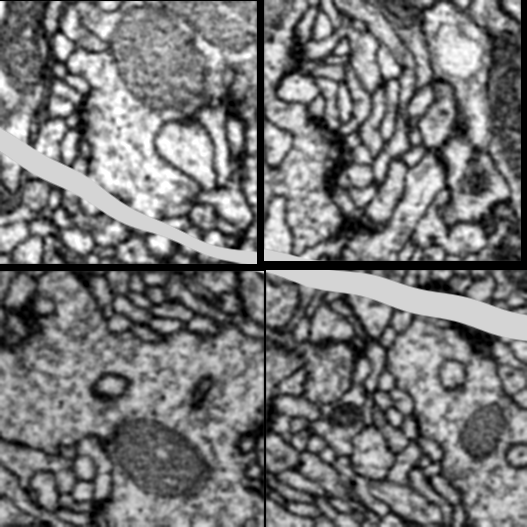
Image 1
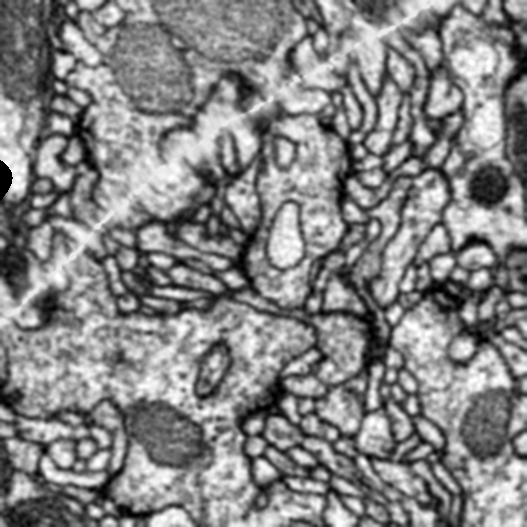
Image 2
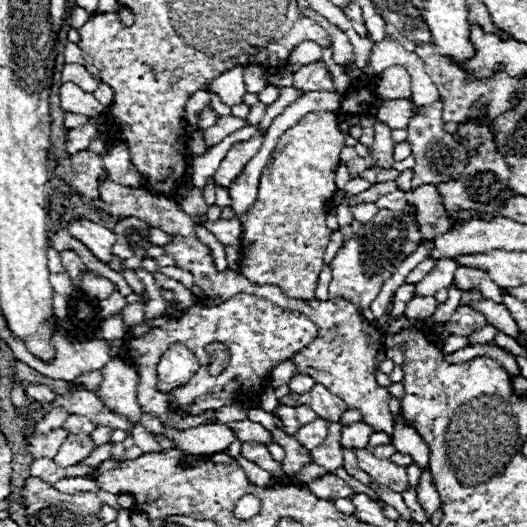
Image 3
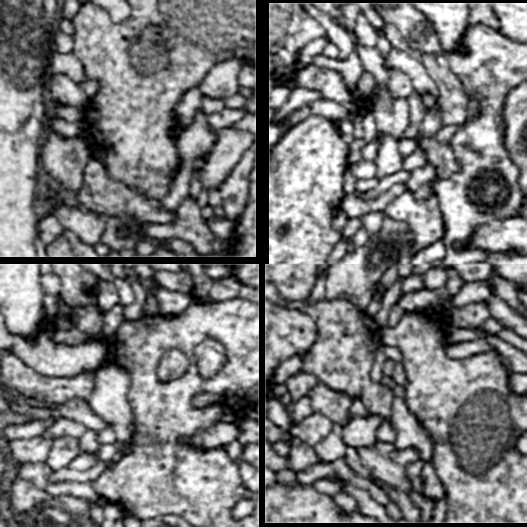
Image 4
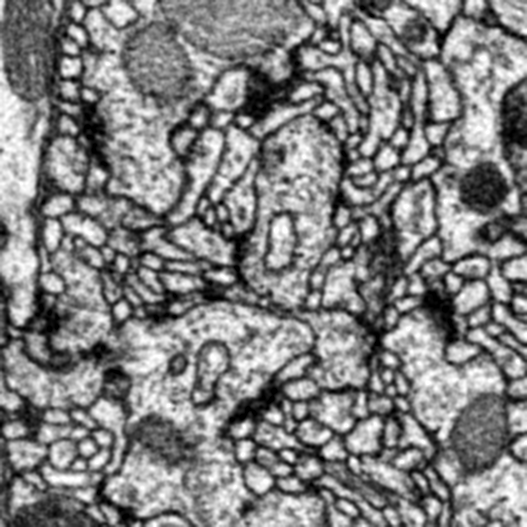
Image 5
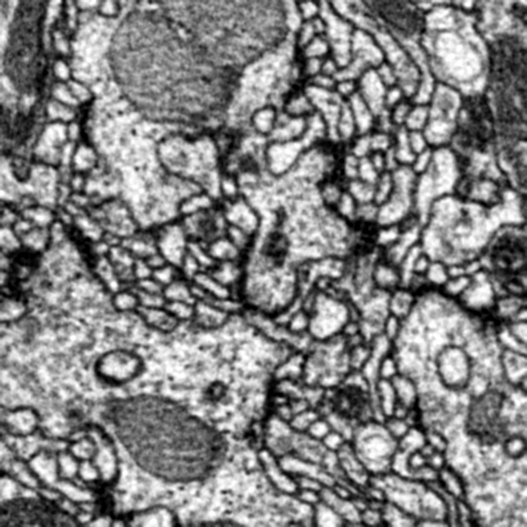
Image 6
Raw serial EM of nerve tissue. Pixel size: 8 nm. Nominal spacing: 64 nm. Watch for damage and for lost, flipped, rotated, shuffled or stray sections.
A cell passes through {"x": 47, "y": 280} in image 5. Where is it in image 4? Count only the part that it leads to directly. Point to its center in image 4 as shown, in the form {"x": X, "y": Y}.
{"x": 52, "y": 285}

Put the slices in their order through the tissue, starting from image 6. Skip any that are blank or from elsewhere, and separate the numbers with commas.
6, 1, 2, 5, 4, 3

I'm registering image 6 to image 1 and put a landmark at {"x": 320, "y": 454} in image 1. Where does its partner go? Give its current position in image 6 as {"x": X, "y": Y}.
{"x": 322, "y": 438}

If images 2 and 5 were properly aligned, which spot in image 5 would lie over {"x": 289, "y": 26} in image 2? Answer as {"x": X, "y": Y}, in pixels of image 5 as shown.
{"x": 295, "y": 22}

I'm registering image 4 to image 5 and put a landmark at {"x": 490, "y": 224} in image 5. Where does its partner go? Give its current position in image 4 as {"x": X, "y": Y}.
{"x": 495, "y": 227}

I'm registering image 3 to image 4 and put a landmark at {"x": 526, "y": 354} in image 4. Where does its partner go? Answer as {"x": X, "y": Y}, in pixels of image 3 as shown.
{"x": 525, "y": 359}

